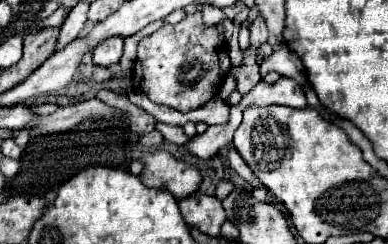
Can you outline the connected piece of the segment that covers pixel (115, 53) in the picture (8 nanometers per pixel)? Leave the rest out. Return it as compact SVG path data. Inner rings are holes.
M110 37L110 39L102 41L94 49L94 65L110 67L110 65L118 63L122 57L122 45L124 45L124 41L120 37Z

